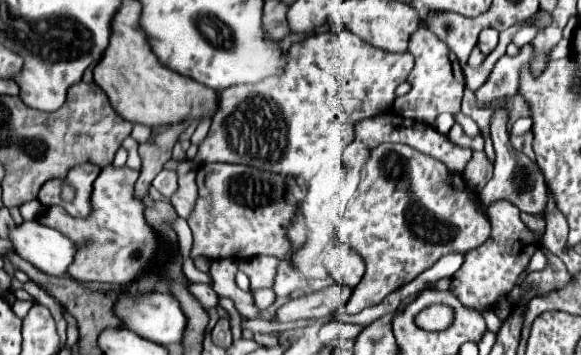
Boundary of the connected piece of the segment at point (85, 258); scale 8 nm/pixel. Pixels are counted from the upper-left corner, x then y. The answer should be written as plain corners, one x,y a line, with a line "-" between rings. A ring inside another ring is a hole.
104,167
94,181
94,191
90,197
92,211
88,217
70,217
62,207
48,207
38,221
46,227
58,229
66,237
76,243
84,243
80,247
80,271
70,271
74,279
80,281
100,281
100,283
128,283
144,269
150,269
158,257
158,236
144,219
144,207
134,197
134,183
138,179
138,171
130,167

